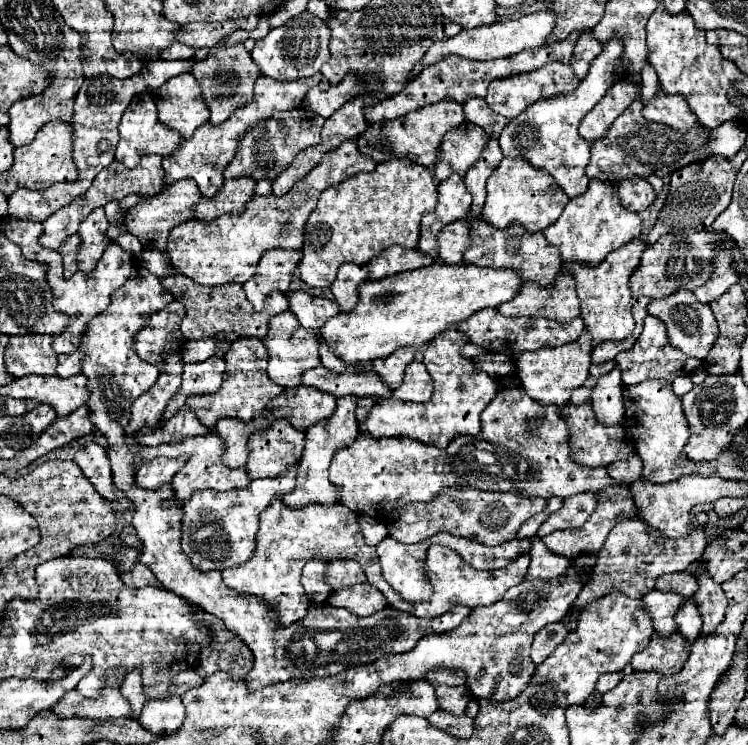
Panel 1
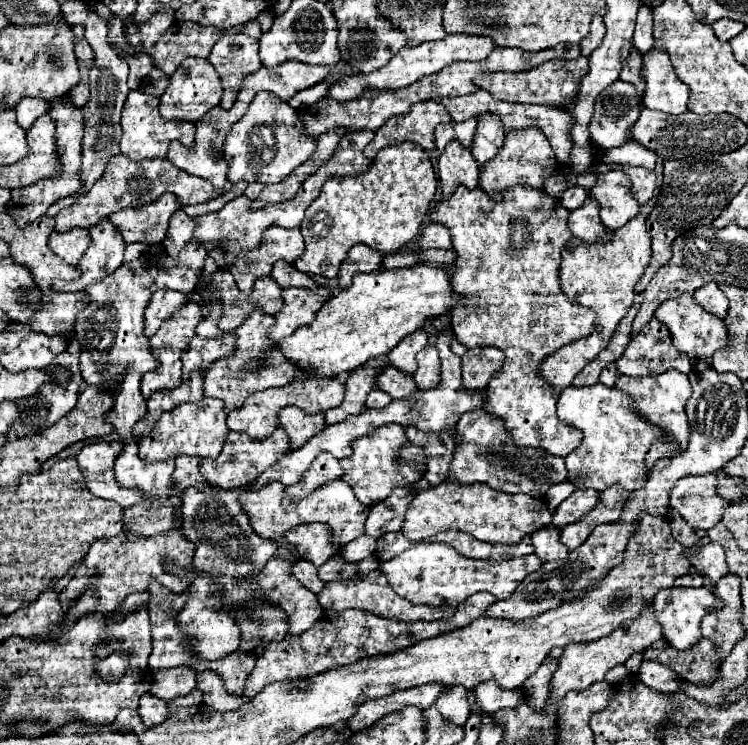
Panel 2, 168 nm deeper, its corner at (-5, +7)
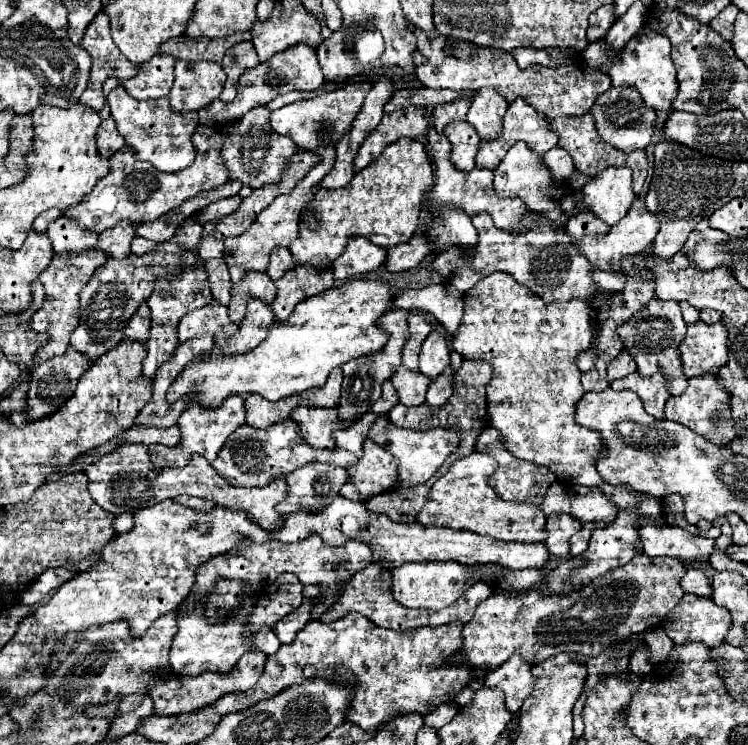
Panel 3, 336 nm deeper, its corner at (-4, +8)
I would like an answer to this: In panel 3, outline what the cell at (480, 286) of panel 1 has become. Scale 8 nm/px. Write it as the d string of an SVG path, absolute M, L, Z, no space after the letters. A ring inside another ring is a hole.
M355 278L325 294L311 296L295 306L287 322L275 322L267 338L241 356L223 356L217 348L207 360L195 360L169 388L169 400L179 400L197 392L197 402L205 408L219 406L233 394L261 394L267 400L281 400L291 394L319 388L327 382L333 368L345 362L379 352L389 334L381 330L377 320L393 308L395 294L387 282Z

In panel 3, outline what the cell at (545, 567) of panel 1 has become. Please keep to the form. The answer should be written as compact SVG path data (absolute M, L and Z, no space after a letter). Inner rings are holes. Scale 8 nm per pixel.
M551 514L547 516L545 524L545 546L551 556L555 558L567 558L569 556L569 538L581 528L581 522L577 522L569 514Z

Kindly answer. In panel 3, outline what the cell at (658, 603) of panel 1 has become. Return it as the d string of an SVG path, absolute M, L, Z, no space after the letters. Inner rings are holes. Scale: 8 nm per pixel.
M685 594L663 622L663 628L675 646L687 642L703 642L709 648L719 646L725 640L729 626L729 610L717 606L711 598L697 598L695 594Z

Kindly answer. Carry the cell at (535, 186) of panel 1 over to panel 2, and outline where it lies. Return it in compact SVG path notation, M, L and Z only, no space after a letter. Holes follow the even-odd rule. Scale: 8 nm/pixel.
M528 127L528 129L512 129L506 133L506 139L502 143L502 149L480 167L480 187L484 191L488 191L494 199L502 199L500 191L514 187L514 185L530 185L530 187L538 187L542 189L542 183L546 181L546 177L556 171L560 163L554 159L554 151L550 147L550 141L546 139L546 135L536 129L536 127Z

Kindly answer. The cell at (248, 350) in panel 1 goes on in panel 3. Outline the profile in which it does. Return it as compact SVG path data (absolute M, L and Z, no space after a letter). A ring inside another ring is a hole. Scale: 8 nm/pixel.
M251 300L247 304L245 318L239 324L238 333L230 337L216 334L214 345L226 356L243 354L245 350L253 350L253 346L258 346L261 340L265 340L265 334L269 334L269 326L273 322L275 322L275 314L271 312L271 308L259 300Z

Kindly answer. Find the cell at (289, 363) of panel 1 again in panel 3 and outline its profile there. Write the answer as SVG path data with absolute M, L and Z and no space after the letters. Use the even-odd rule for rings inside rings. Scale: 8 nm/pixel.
M295 266L285 272L277 282L277 298L271 304L271 310L279 322L283 322L289 312L295 310L299 302L313 294L321 294L333 288L333 268L317 270L313 266Z

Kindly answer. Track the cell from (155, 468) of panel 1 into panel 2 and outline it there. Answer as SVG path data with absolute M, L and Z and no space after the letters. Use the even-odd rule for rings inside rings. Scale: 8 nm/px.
M204 397L196 403L180 403L172 411L164 413L150 435L136 439L138 455L150 455L150 461L176 459L180 455L196 455L196 457L214 459L222 451L222 445L228 433L230 429L226 425L224 403L220 399Z

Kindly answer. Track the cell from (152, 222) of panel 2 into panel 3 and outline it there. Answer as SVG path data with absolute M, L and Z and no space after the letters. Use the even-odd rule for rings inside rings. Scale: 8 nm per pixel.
M119 222L111 230L99 234L99 242L95 248L105 250L111 258L127 258L131 254L131 242L137 236L137 224Z

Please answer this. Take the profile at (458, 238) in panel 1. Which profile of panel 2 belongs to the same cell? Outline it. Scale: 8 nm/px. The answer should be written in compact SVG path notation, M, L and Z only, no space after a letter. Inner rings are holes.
M430 223L418 239L418 249L450 249L452 247L452 239L450 239L450 231L446 231L446 227L442 227L440 223Z

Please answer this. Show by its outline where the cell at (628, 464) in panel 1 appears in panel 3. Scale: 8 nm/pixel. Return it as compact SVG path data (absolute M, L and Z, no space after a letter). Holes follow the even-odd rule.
M589 522L589 524L583 524L583 528L581 530L577 530L577 534L573 534L573 538L569 540L569 544L571 544L571 554L573 556L577 556L577 554L583 554L585 550L587 550L587 542L589 542L589 538L591 538L591 532L593 532L593 528L603 528L605 524L603 522Z

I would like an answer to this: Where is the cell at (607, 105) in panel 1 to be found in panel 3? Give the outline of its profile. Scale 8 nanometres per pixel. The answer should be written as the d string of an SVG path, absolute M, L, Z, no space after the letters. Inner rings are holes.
M631 86L627 88L611 88L609 92L601 94L601 98L597 98L597 104L593 106L591 110L593 118L595 118L595 124L597 124L597 132L599 136L623 150L623 152L635 152L635 150L643 150L649 146L649 140L653 136L653 128L655 128L655 120L657 120L657 114L655 110L649 110L645 108L645 104L641 102L641 96L637 94L637 90L631 90Z

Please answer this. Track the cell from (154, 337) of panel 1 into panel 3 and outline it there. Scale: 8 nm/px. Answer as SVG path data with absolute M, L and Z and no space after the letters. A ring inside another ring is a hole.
M137 314L139 318L133 318L127 326L125 326L125 336L129 336L129 338L133 338L133 340L137 340L137 342L147 342L149 340L149 318L145 316L145 320L141 320L141 314ZM135 324L135 326L133 326ZM139 324L139 326L137 326Z

